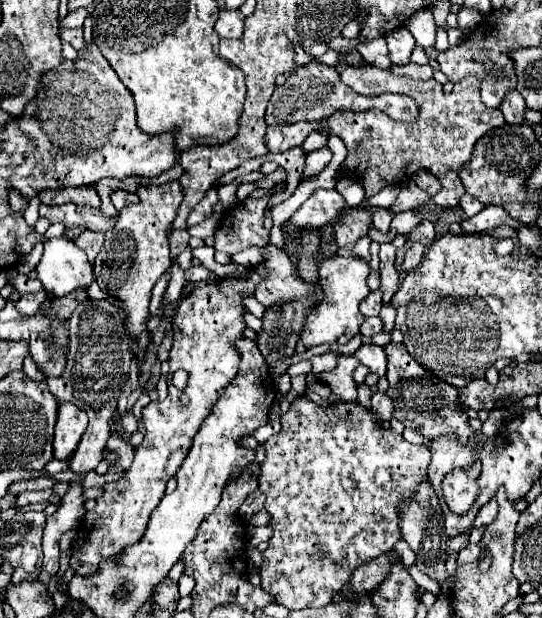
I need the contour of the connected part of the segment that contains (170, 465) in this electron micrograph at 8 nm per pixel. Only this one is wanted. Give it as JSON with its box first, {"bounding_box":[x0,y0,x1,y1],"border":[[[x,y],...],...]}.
{"bounding_box":[69,267,263,577],"border":[[[251,267],[249,279],[215,279],[205,287],[197,287],[191,295],[177,307],[173,319],[173,347],[169,355],[171,373],[183,369],[189,373],[187,387],[180,390],[171,385],[169,379],[169,395],[165,401],[151,401],[143,409],[145,423],[145,439],[135,451],[135,459],[125,479],[105,485],[103,497],[97,499],[93,511],[87,511],[83,523],[79,527],[77,541],[73,545],[73,553],[69,559],[69,567],[75,575],[89,577],[99,571],[99,563],[111,557],[119,557],[119,553],[133,543],[139,543],[145,535],[145,527],[151,511],[159,505],[165,495],[167,481],[177,473],[183,457],[187,457],[191,449],[191,441],[211,411],[211,405],[219,393],[231,383],[239,369],[239,353],[231,347],[235,337],[243,337],[243,315],[245,307],[241,297],[253,295],[255,285],[263,279],[263,267]]]}

